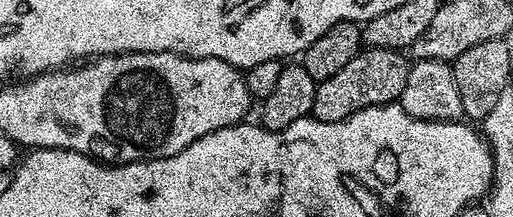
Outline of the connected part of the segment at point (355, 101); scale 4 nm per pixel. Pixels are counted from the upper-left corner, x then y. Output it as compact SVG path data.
M365 47L334 78L319 81L314 94L311 117L322 122L342 122L363 108L379 104L394 104L399 101L402 90L406 90L406 78L410 60L403 51L395 48Z

